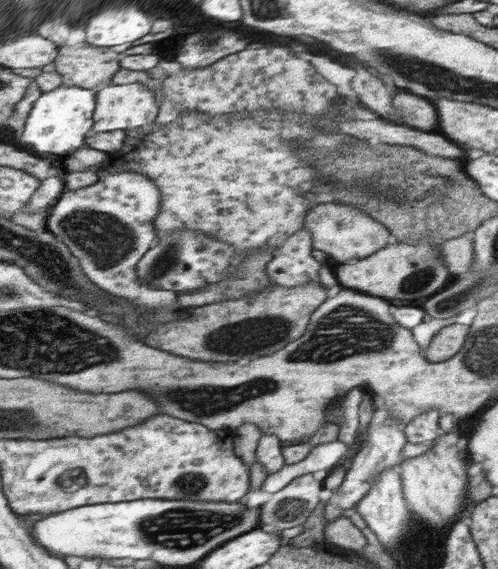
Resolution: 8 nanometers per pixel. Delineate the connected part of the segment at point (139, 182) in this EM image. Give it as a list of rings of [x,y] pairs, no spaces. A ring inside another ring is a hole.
[[[104,169],[98,173],[100,179],[96,185],[82,187],[75,191],[68,191],[62,195],[58,205],[46,213],[46,230],[52,232],[62,239],[69,247],[71,254],[78,257],[84,275],[98,285],[100,289],[108,291],[110,295],[126,297],[130,299],[136,311],[142,309],[154,309],[154,307],[166,307],[170,303],[178,301],[174,291],[152,290],[150,285],[143,285],[138,279],[138,264],[143,259],[146,251],[154,248],[158,237],[158,227],[154,225],[156,217],[160,215],[162,209],[162,193],[154,181],[148,179],[148,175],[142,173],[132,173],[128,169]]]

